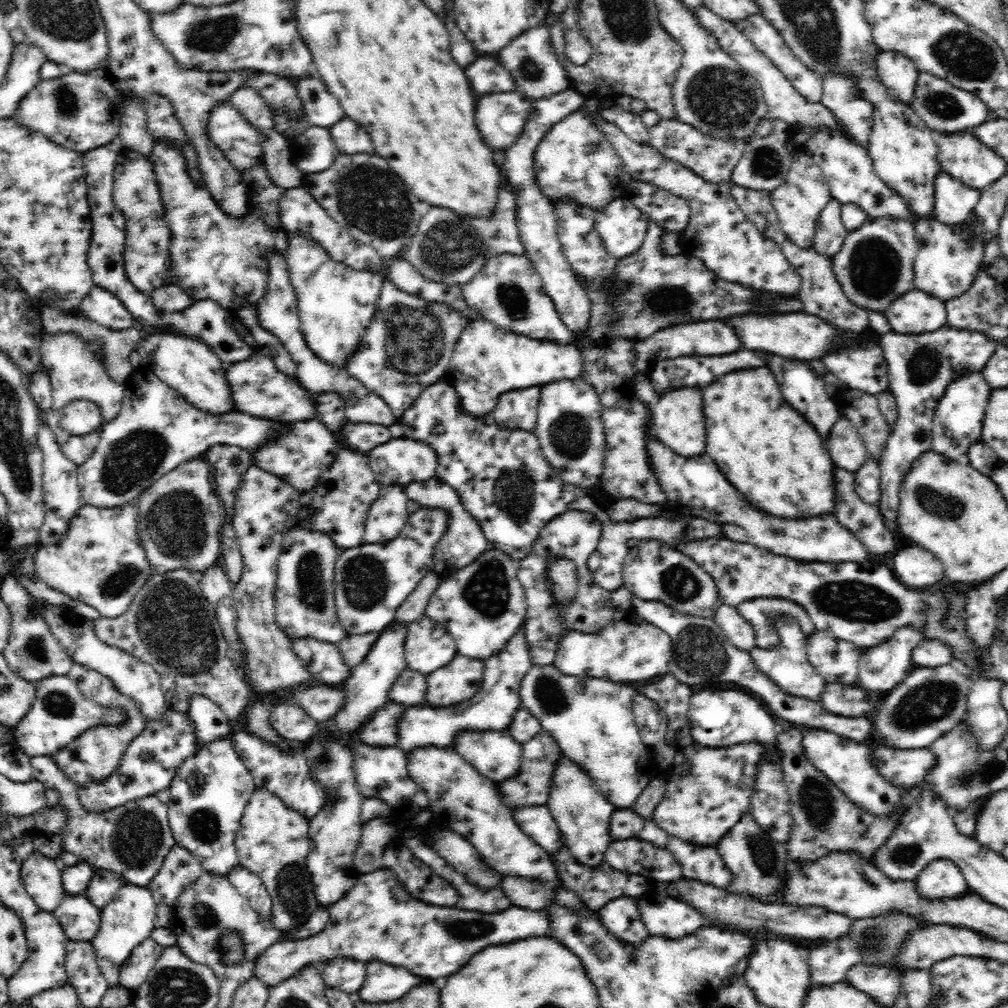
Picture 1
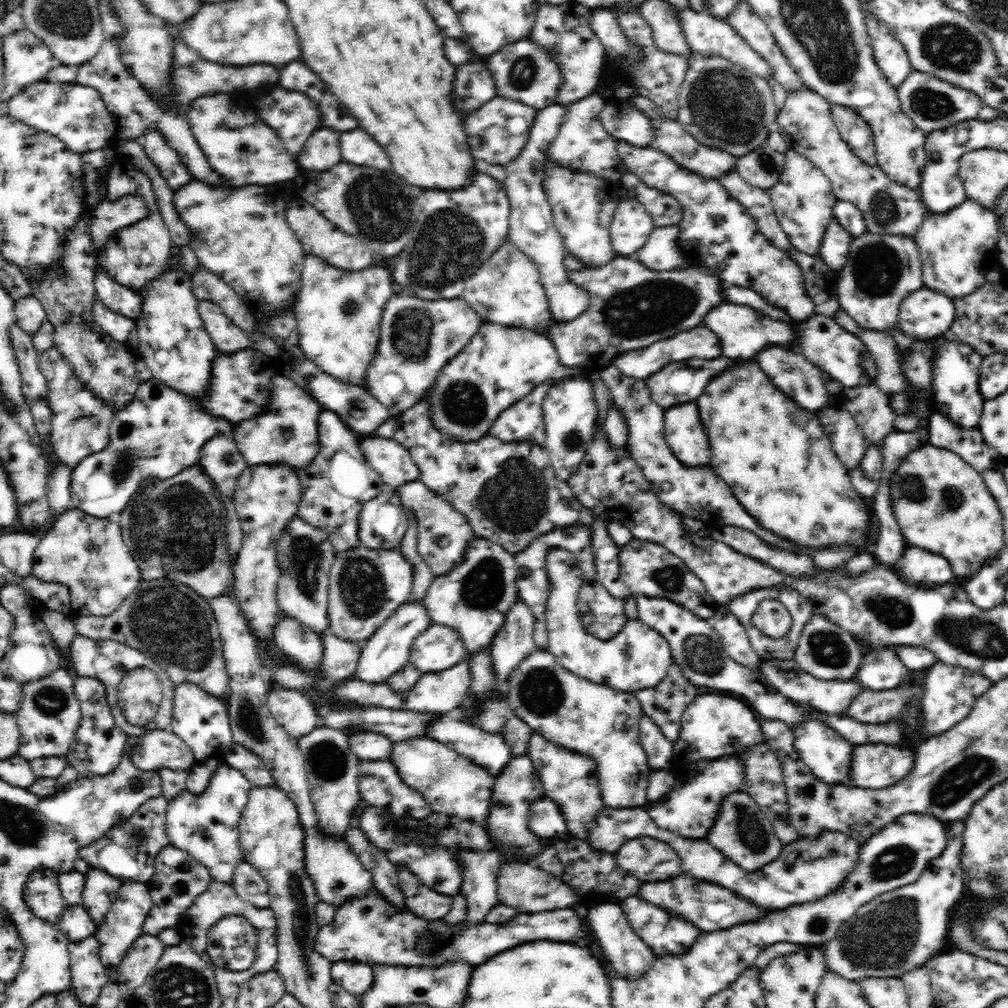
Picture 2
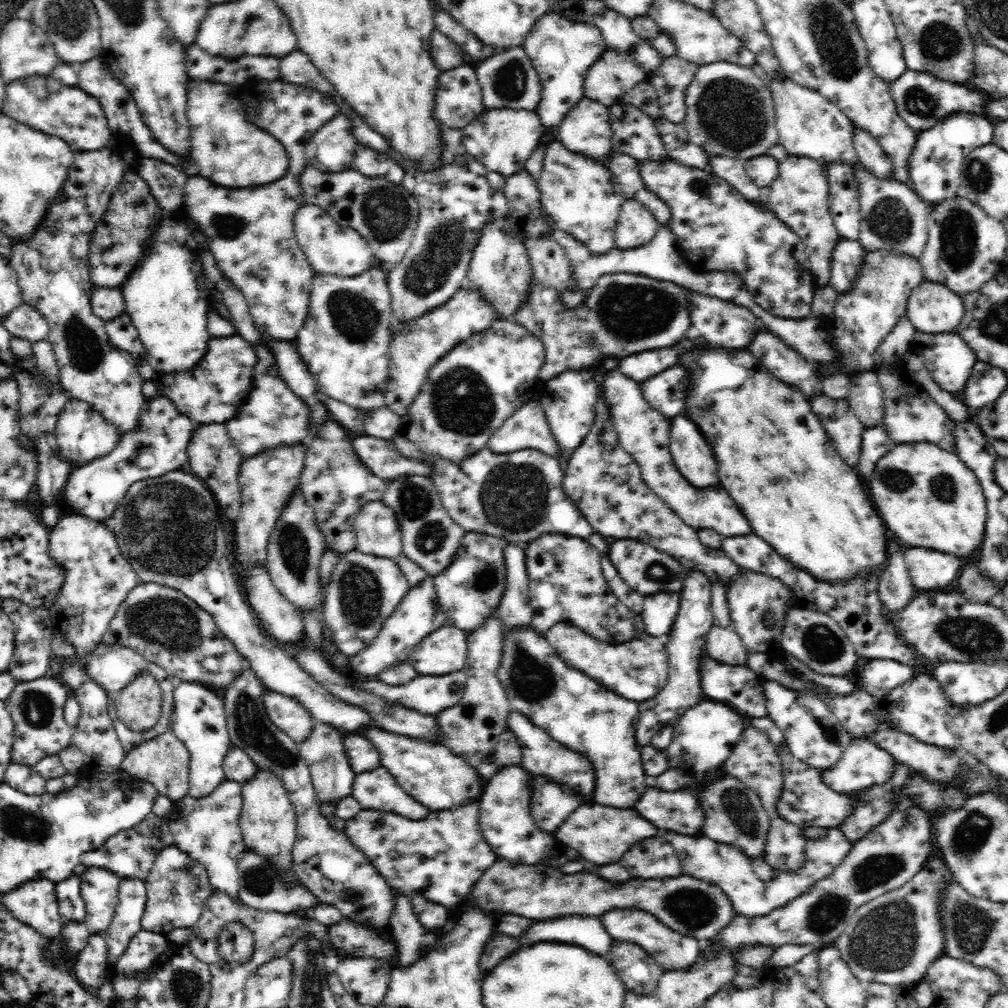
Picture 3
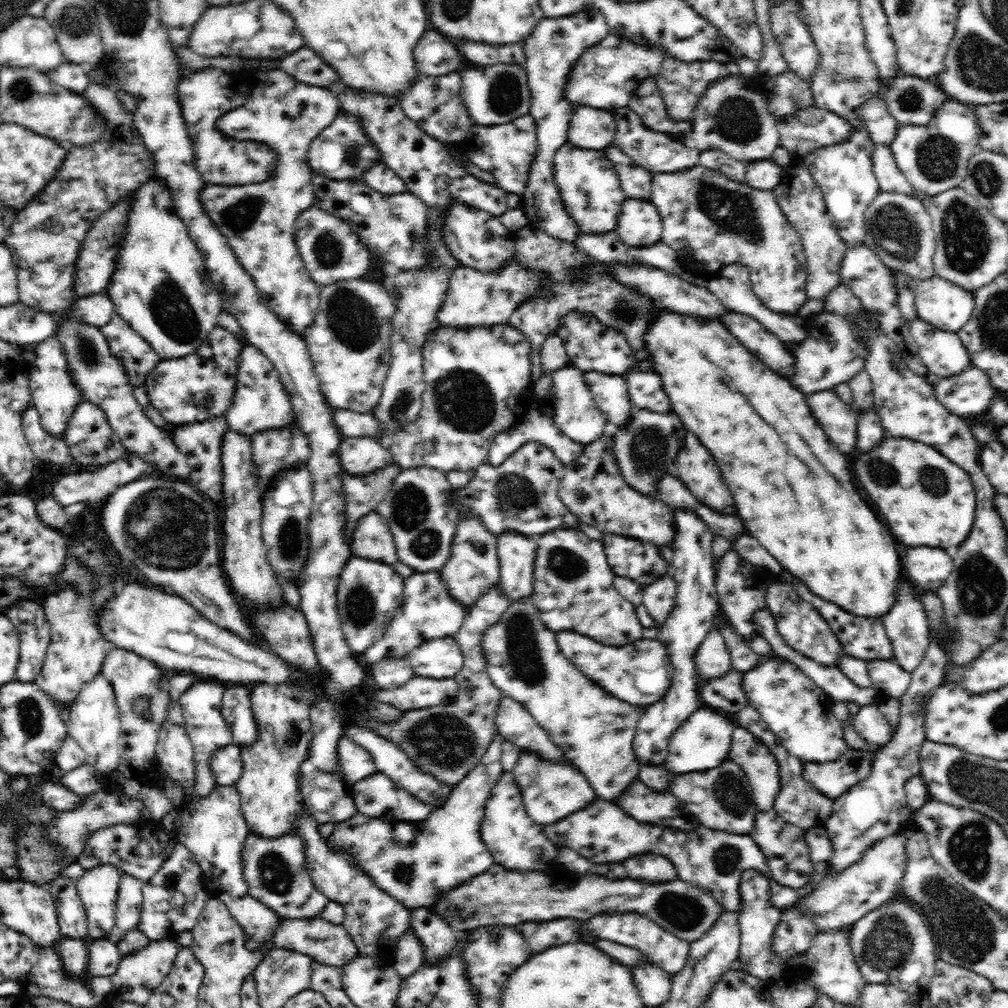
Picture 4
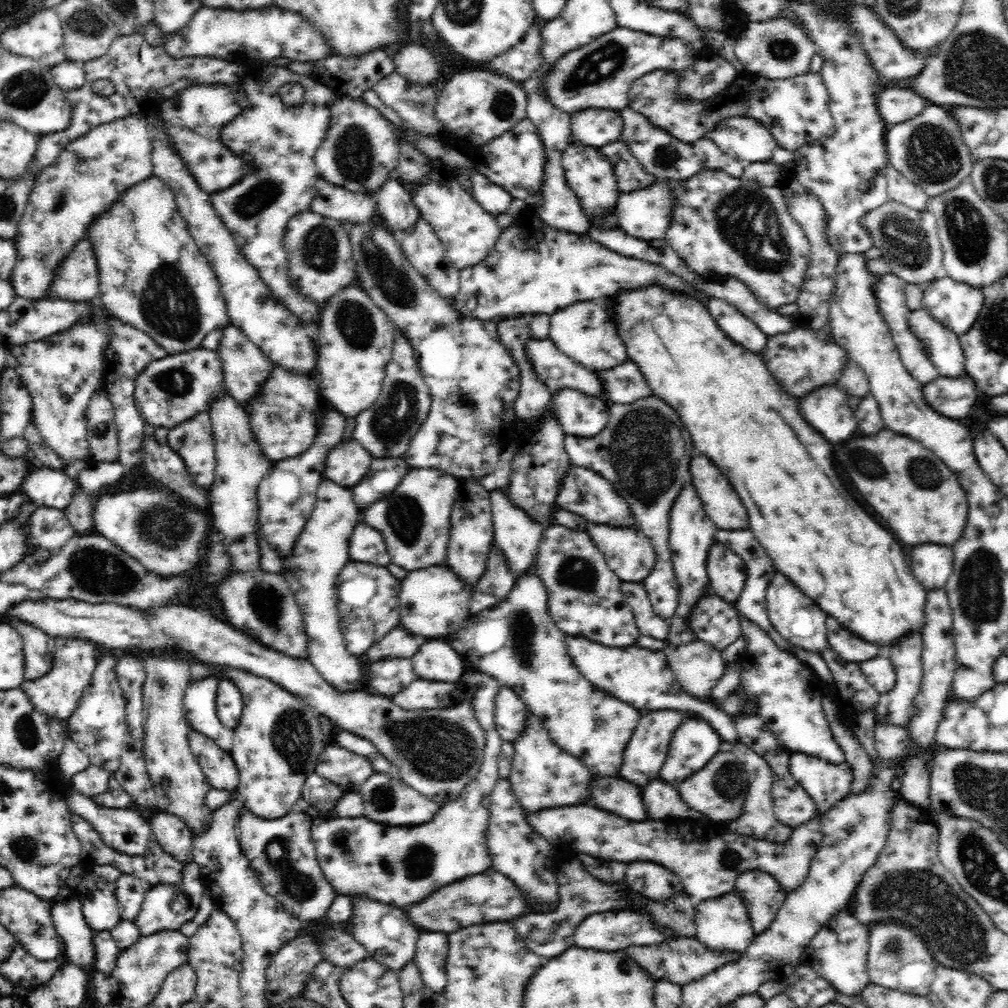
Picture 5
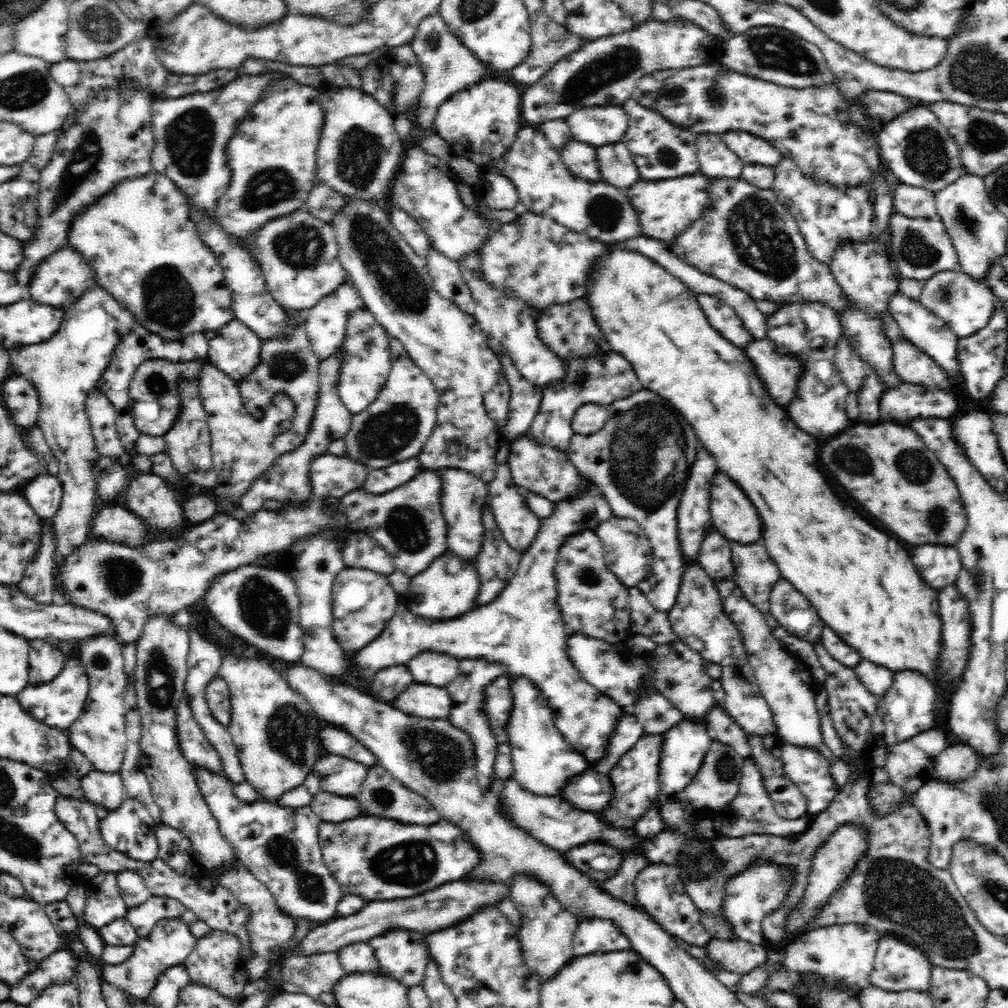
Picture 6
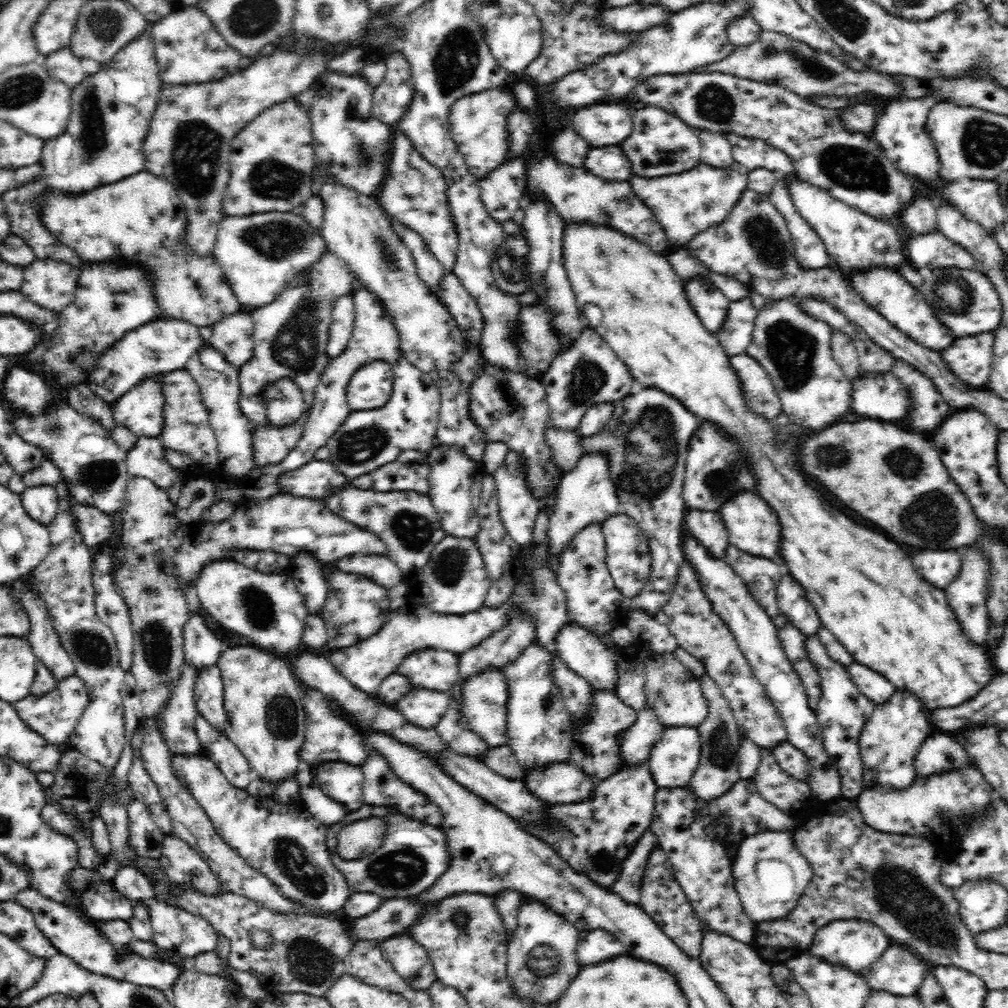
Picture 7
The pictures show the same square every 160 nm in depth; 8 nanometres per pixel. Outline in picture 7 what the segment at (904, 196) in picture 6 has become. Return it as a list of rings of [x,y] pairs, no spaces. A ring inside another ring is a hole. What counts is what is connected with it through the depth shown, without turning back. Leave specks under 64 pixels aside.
[[[915,196],[914,202],[902,212],[902,218],[914,235],[938,234],[936,206],[931,200],[923,200]]]

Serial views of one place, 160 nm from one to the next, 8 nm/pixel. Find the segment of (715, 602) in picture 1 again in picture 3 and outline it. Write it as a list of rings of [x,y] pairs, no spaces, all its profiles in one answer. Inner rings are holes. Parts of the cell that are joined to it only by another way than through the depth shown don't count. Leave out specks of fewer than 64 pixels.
[[[613,539],[609,542],[608,559],[612,561],[626,584],[644,595],[654,594],[662,590],[680,593],[682,580],[688,574],[688,569],[675,558],[645,542],[634,539]]]

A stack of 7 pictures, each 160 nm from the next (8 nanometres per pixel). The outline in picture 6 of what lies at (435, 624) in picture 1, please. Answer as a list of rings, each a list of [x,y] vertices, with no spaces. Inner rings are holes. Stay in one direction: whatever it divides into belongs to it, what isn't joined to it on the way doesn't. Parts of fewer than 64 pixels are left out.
[[[422,652],[407,666],[416,682],[440,688],[448,686],[459,674],[459,660],[447,653]]]

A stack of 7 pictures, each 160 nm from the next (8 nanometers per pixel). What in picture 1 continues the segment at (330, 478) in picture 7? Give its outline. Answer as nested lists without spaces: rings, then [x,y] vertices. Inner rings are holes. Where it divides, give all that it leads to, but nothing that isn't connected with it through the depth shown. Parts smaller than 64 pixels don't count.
[[[392,438],[365,453],[368,463],[377,481],[386,486],[405,486],[412,481],[422,482],[434,477],[436,470],[436,453],[422,442],[414,442],[408,438]]]

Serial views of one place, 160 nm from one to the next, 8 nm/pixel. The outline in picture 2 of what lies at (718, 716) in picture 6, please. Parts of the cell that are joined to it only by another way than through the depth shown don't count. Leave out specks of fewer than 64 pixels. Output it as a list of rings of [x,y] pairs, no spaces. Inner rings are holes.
[[[552,549],[547,554],[546,568],[550,579],[546,605],[547,650],[560,665],[589,682],[629,694],[656,688],[664,681],[673,657],[669,643],[657,630],[639,619],[628,619],[613,639],[602,641],[590,635],[582,626],[576,606],[582,586],[582,571],[578,568],[576,557],[564,549]]]

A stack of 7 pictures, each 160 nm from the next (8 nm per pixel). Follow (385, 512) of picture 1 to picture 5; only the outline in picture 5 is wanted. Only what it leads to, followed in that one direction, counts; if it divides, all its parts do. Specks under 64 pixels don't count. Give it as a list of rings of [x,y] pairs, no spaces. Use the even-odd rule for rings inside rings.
[[[359,522],[350,535],[348,556],[354,562],[366,562],[387,567],[391,563],[384,537],[377,530]]]

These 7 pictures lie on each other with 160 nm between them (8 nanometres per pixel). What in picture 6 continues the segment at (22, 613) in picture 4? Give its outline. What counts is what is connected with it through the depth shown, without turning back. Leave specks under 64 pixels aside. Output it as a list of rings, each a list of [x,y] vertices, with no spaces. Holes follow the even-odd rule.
[[[47,640],[30,641],[29,685],[47,684],[58,677],[65,664],[64,654]]]

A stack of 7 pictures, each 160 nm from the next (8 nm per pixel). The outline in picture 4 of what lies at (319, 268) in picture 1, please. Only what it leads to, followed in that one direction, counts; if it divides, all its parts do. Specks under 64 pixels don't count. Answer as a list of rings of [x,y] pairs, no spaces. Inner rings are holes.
[[[366,278],[323,286],[319,289],[319,296],[317,317],[302,335],[314,363],[320,390],[333,410],[346,409],[370,413],[380,402],[382,386],[390,364],[392,319],[397,310],[394,301],[378,281]]]

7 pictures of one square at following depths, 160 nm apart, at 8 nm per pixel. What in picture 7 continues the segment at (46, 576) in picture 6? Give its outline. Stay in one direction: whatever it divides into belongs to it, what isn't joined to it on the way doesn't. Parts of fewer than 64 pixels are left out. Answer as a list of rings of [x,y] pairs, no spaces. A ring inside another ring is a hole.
[[[30,589],[21,594],[21,602],[30,621],[26,640],[30,644],[38,663],[59,681],[75,675],[75,665],[60,645],[58,635],[46,615],[46,605],[38,593]]]

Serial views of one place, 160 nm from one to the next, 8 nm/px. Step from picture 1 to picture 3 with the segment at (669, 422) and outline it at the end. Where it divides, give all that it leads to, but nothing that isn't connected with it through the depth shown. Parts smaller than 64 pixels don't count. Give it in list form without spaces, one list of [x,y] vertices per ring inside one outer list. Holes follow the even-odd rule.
[[[686,414],[673,417],[669,449],[676,468],[692,486],[705,489],[720,485],[714,454]]]

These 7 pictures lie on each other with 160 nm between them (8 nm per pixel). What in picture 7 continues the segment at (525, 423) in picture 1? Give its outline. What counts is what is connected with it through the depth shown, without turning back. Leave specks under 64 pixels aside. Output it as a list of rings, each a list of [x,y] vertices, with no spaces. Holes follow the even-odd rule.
[[[640,387],[637,392],[634,392],[632,396],[624,397],[623,399],[617,400],[613,402],[614,412],[608,421],[608,424],[600,431],[598,434],[582,437],[582,447],[584,447],[584,454],[588,454],[588,452],[594,452],[594,450],[604,450],[605,454],[609,454],[609,459],[611,462],[611,473],[617,482],[617,493],[620,502],[623,504],[623,508],[625,508],[625,514],[630,518],[633,518],[639,529],[648,537],[651,555],[652,555],[652,570],[650,573],[649,583],[646,587],[641,590],[639,595],[633,596],[630,598],[630,608],[632,611],[644,611],[644,613],[648,613],[652,618],[659,618],[661,615],[661,608],[670,600],[675,582],[678,578],[680,569],[683,562],[682,558],[682,532],[684,529],[683,516],[685,514],[686,506],[685,500],[683,499],[683,482],[685,480],[685,466],[686,466],[686,452],[688,449],[689,441],[692,439],[692,435],[700,428],[700,422],[698,422],[698,418],[696,418],[695,414],[692,414],[690,410],[688,410],[679,400],[678,398],[654,387]],[[660,578],[664,578],[664,580],[669,580],[668,590],[656,590],[654,589],[654,585],[652,582],[656,582],[656,580],[660,580]]]

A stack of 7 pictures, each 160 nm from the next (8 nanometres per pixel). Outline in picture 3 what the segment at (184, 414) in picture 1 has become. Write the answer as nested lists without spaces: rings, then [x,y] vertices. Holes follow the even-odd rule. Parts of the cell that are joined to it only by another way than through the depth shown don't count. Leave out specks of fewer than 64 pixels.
[[[160,395],[153,401],[145,401],[141,409],[141,425],[137,431],[122,433],[118,446],[110,454],[74,467],[62,490],[72,511],[103,522],[116,510],[130,485],[185,469],[186,449],[196,424],[180,413],[172,401]]]

